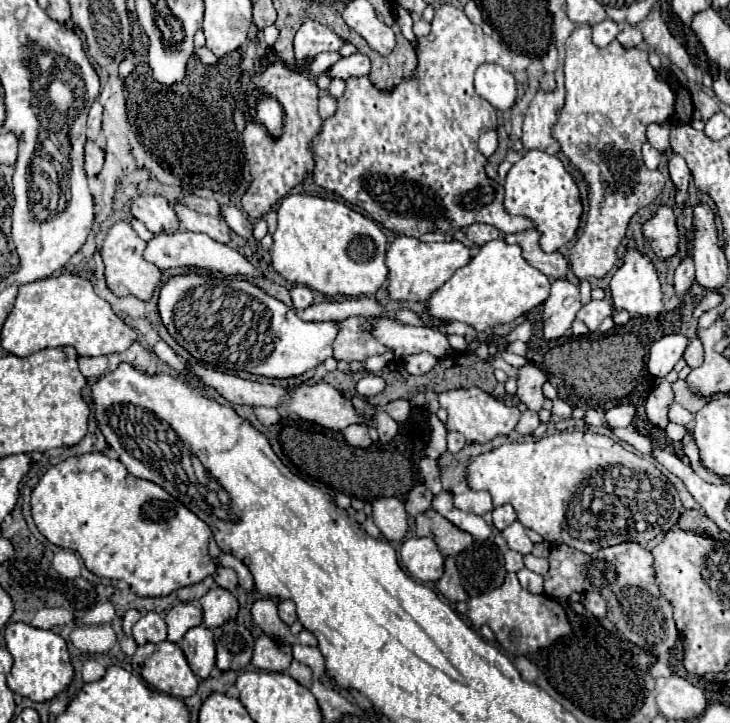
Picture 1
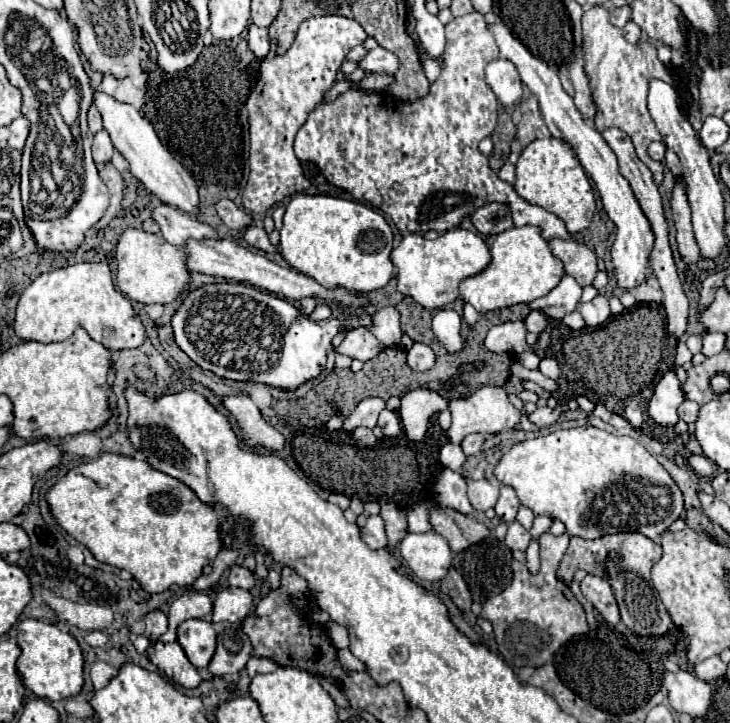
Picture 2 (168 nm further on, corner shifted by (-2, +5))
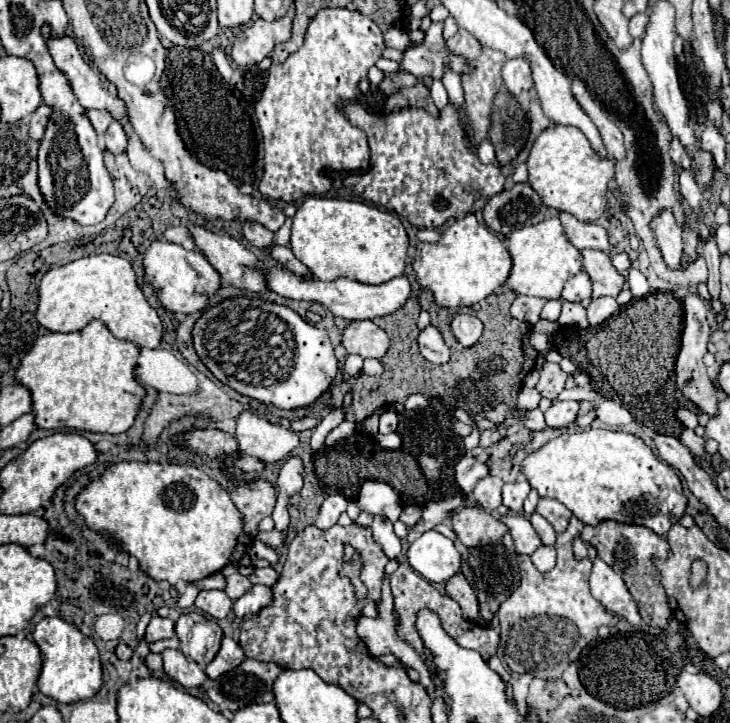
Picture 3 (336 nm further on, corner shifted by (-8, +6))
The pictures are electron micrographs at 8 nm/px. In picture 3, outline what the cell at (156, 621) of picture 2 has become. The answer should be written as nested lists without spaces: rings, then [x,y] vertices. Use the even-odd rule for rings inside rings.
[[[154,615],[146,627],[146,641],[154,643],[154,641],[160,641],[166,637],[174,637],[174,621],[168,617]]]

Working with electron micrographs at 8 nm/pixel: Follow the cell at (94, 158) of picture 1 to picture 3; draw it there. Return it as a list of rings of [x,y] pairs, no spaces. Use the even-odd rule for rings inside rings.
[[[112,123],[108,127],[108,131],[104,133],[104,143],[106,143],[106,151],[118,155],[118,153],[124,153],[126,149],[126,143],[128,143],[128,137],[124,133],[124,129],[120,127],[120,123]]]

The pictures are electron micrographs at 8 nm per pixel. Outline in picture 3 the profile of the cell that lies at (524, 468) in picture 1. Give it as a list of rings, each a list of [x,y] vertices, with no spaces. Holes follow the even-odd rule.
[[[588,429],[558,435],[522,461],[522,475],[540,497],[560,501],[574,517],[592,527],[612,519],[644,525],[664,537],[688,505],[676,471],[660,461],[640,437],[624,431]]]

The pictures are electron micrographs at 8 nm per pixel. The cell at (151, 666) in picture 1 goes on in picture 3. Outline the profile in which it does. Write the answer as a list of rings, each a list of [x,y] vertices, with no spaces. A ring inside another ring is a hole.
[[[166,649],[162,653],[164,659],[164,671],[170,679],[178,681],[186,689],[202,687],[206,683],[206,673],[200,669],[200,665],[192,659],[188,659],[180,649]]]

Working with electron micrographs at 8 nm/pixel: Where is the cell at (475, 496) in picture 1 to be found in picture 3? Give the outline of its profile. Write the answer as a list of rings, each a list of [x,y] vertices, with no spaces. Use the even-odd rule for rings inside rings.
[[[484,477],[478,481],[472,497],[478,501],[478,505],[486,511],[494,511],[502,505],[502,479],[500,477]]]

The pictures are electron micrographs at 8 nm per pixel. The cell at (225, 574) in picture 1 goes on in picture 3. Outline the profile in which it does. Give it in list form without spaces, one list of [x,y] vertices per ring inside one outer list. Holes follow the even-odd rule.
[[[266,567],[266,569],[254,569],[252,571],[252,575],[248,577],[250,579],[250,583],[260,583],[260,585],[268,585],[268,587],[272,587],[274,583],[276,583],[276,579],[278,579],[278,573],[272,569],[272,567]]]

